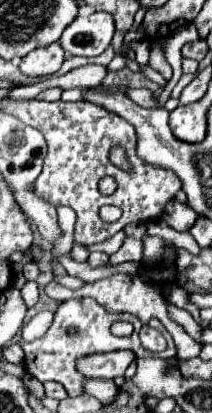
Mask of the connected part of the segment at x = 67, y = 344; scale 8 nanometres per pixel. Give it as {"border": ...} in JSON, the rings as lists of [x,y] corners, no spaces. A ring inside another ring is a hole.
{"border":[[[92,298],[66,300],[66,302],[62,302],[62,304],[58,306],[58,310],[56,310],[56,314],[54,314],[54,322],[52,322],[52,326],[48,328],[48,332],[46,332],[42,338],[38,338],[38,340],[34,340],[34,342],[20,342],[20,346],[22,346],[24,354],[26,354],[26,360],[24,360],[26,370],[28,370],[28,374],[32,374],[34,378],[38,378],[40,382],[50,382],[50,380],[52,380],[52,382],[60,382],[60,384],[66,388],[68,396],[80,396],[80,394],[84,394],[84,392],[82,392],[82,376],[70,376],[70,372],[68,372],[68,366],[74,366],[76,358],[80,358],[80,356],[98,354],[98,352],[112,352],[112,350],[120,350],[120,348],[132,350],[132,352],[138,354],[138,356],[158,356],[158,358],[164,358],[164,360],[176,356],[174,340],[172,340],[170,332],[162,326],[162,322],[160,322],[158,318],[156,318],[156,320],[152,318],[152,320],[148,322],[148,326],[160,330],[160,332],[164,334],[164,338],[168,340],[168,348],[166,348],[164,352],[154,354],[154,352],[146,350],[146,348],[140,344],[138,332],[140,332],[142,326],[144,326],[144,324],[142,324],[138,318],[134,318],[132,314],[126,314],[126,312],[108,312],[108,310],[104,310],[98,302],[94,302]],[[116,320],[128,320],[128,322],[132,322],[132,324],[134,324],[134,334],[128,336],[128,338],[112,336],[110,326],[112,326],[112,322],[116,322]]]}

